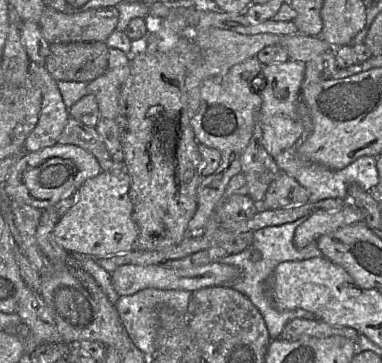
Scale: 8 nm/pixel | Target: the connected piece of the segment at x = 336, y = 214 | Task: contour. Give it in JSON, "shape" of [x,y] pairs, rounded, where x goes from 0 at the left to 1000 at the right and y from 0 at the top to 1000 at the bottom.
{"shape":[[[916,556],[880,581],[856,581],[809,595],[772,634],[767,672],[796,683],[838,650],[859,645],[916,617],[950,614],[953,592],[940,573]]]}

